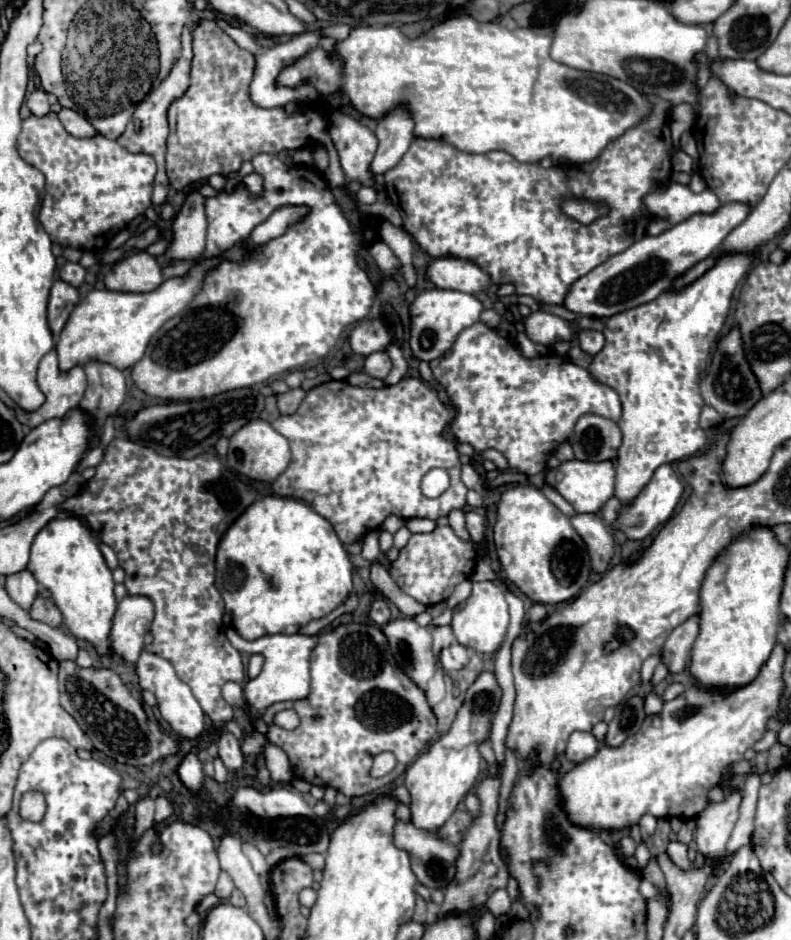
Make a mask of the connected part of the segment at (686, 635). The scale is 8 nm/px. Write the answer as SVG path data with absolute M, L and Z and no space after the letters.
M692 615L670 633L662 649L662 661L668 665L670 673L684 671L696 637L698 637L698 615Z

